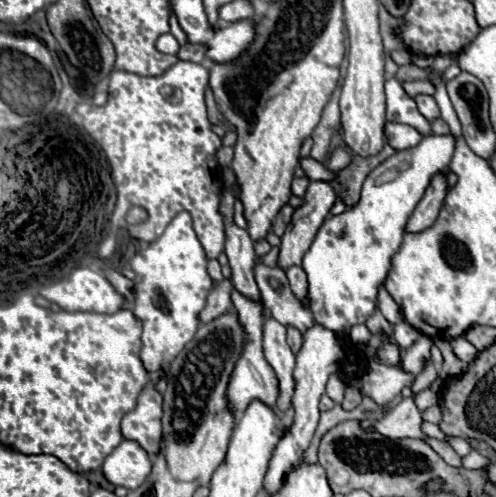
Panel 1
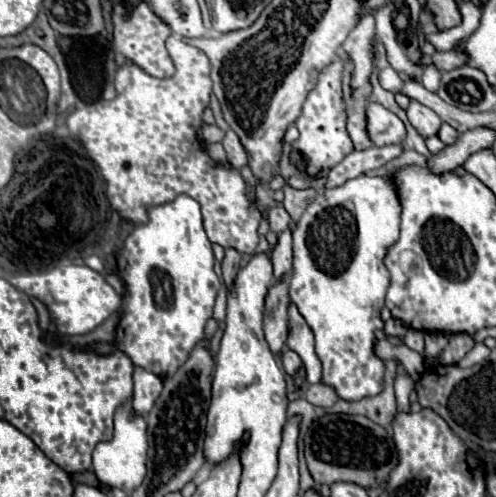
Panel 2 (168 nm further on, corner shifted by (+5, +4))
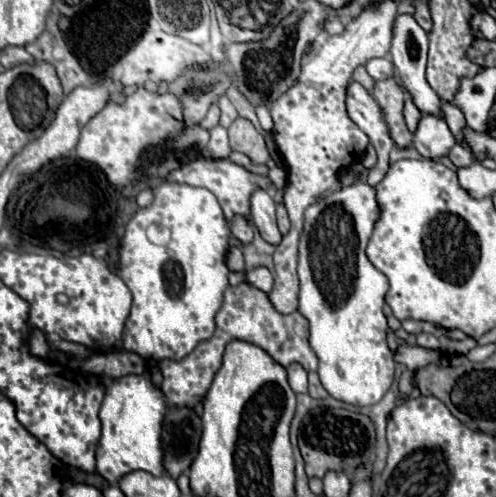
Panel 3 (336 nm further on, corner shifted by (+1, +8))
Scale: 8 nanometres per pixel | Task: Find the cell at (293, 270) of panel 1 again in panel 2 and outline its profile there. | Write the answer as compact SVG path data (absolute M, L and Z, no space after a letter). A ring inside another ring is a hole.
M285 230L277 236L275 246L271 248L271 262L273 262L275 278L289 276L291 258L293 258L293 254L291 254L291 230Z

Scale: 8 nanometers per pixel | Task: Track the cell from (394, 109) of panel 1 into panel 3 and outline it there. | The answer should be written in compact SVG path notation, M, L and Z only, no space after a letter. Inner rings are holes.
M455 144L453 148L451 148L451 152L447 154L447 158L457 166L457 168L461 168L461 166L469 166L473 160L471 160L471 152L467 150L467 148L463 148L461 144Z

